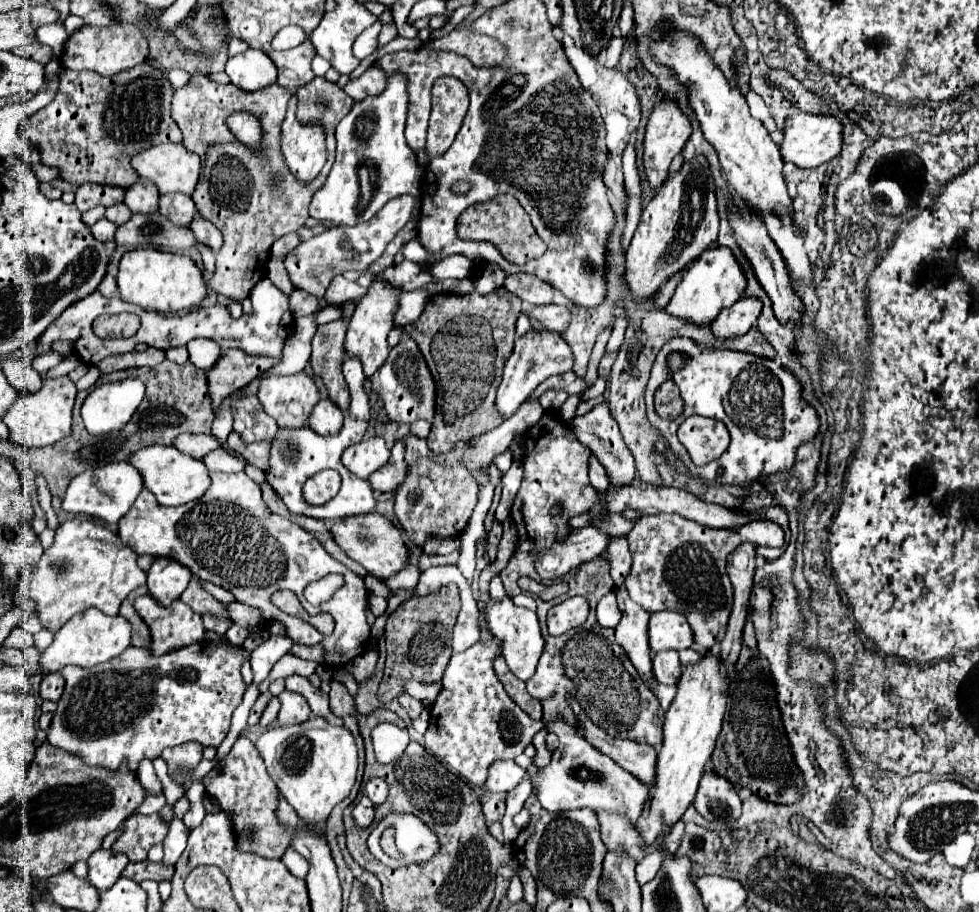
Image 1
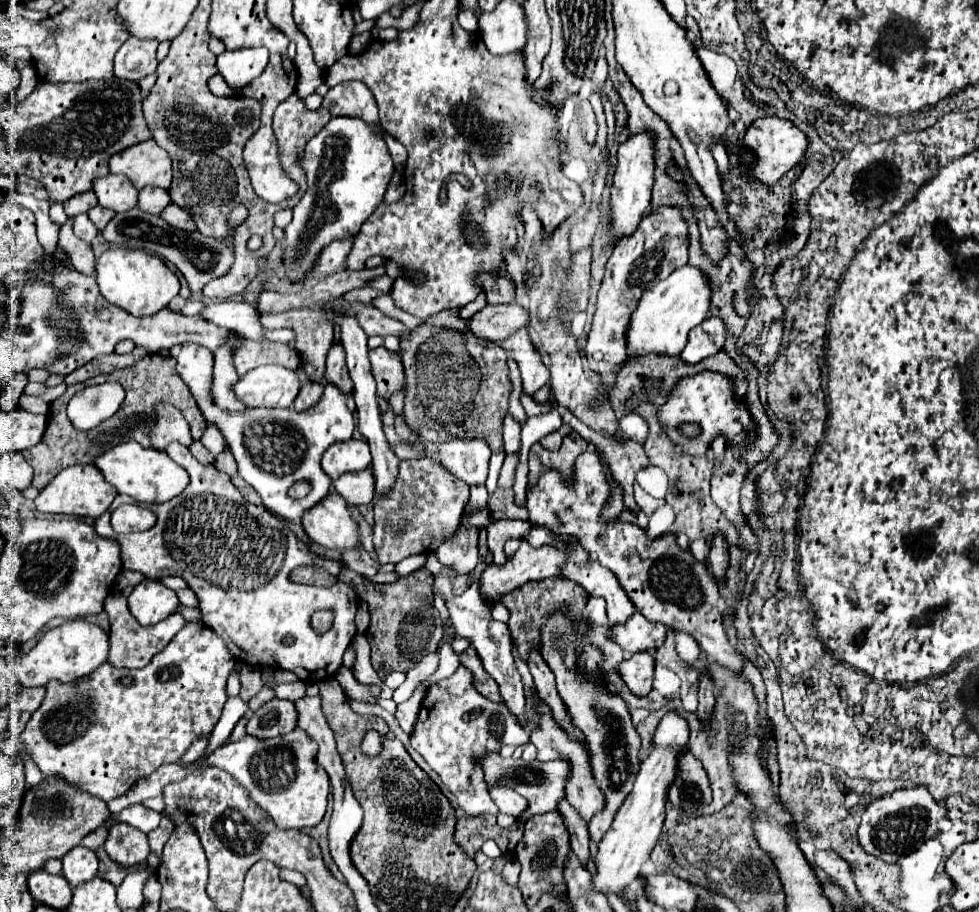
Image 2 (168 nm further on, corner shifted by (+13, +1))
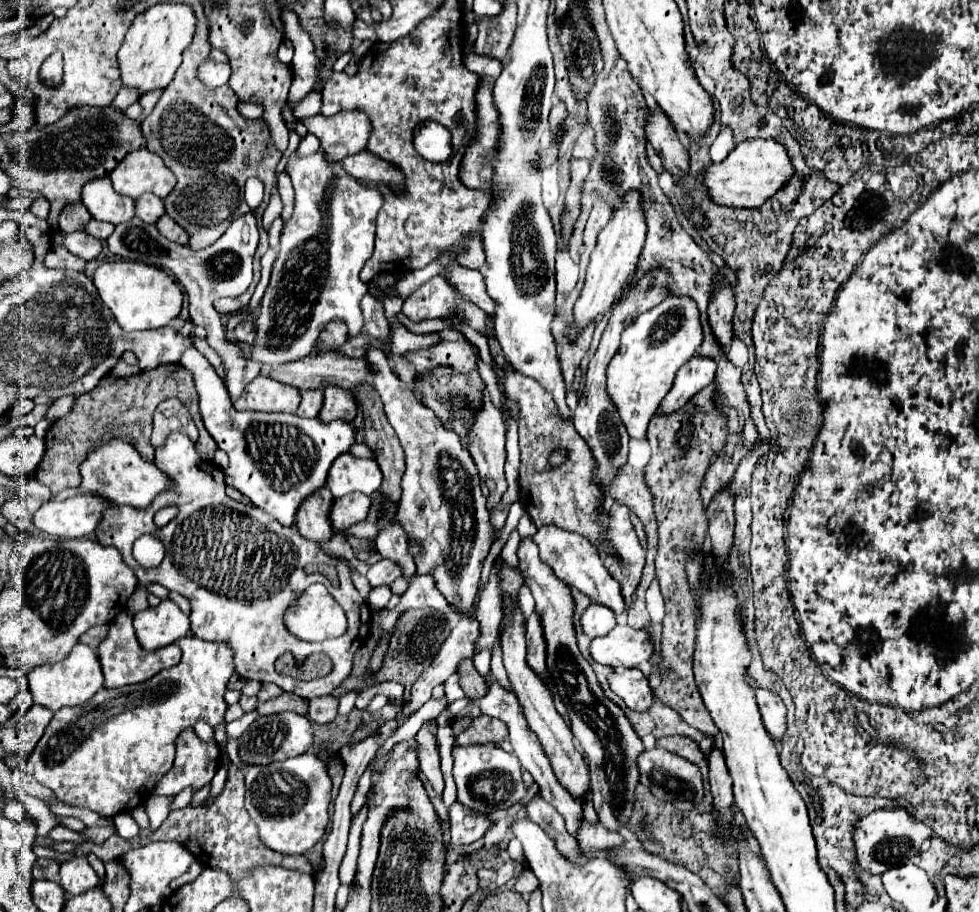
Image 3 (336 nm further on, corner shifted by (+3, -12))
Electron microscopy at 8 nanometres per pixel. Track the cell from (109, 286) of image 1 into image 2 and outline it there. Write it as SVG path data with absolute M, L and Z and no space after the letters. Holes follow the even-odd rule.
M69 218L69 220L67 220L67 224L59 230L59 240L57 240L57 246L59 246L59 250L63 252L63 258L65 258L65 262L67 262L69 266L73 266L75 270L79 270L79 272L83 272L83 274L93 274L95 258L93 258L91 244L77 240L77 238L75 238L75 234L69 230L69 222L71 222L71 218Z

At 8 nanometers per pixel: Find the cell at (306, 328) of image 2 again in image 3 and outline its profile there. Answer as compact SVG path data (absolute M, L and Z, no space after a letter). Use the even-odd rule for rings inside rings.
M331 321L319 335L319 349L337 349L347 341L347 327L343 325L343 321Z

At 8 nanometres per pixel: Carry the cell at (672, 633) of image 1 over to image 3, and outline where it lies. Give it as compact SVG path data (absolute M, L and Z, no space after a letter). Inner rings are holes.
M619 623L603 637L595 637L589 647L591 657L597 663L619 667L639 667L653 657L653 643L645 629L633 629L627 623Z

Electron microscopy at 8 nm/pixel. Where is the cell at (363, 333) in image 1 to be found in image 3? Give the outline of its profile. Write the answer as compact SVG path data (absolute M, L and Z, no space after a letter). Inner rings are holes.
M325 387L325 403L319 413L319 419L323 419L323 421L333 421L333 419L353 421L355 415L357 415L355 395L349 389Z

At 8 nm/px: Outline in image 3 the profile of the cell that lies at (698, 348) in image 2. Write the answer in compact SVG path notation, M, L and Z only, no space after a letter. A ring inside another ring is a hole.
M695 355L691 357L679 371L675 377L675 383L671 387L671 391L665 395L665 399L659 405L659 413L673 413L679 407L683 407L691 395L695 395L697 391L701 391L703 387L707 387L709 383L713 383L715 379L715 369L717 363L711 357L705 355Z

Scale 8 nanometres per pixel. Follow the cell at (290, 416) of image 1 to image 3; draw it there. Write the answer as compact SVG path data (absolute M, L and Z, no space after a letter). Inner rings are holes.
M257 375L247 385L243 395L233 403L233 407L237 411L295 413L299 407L299 389L263 375Z

